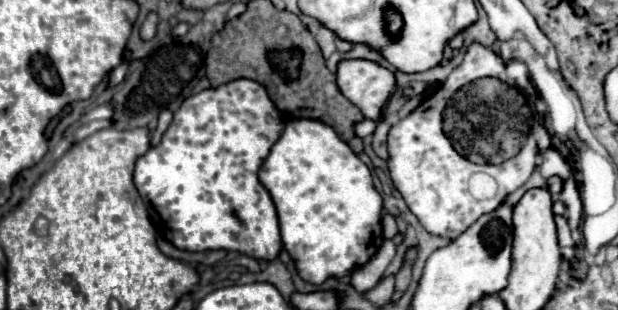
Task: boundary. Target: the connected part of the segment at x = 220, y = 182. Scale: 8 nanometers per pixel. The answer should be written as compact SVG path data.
M234 80L220 88L208 88L182 102L172 124L162 134L158 146L152 146L138 158L134 184L150 212L158 234L178 250L234 250L258 260L272 260L282 250L278 216L268 190L258 180L258 170L270 148L280 138L284 122L274 108L264 86L252 80Z

